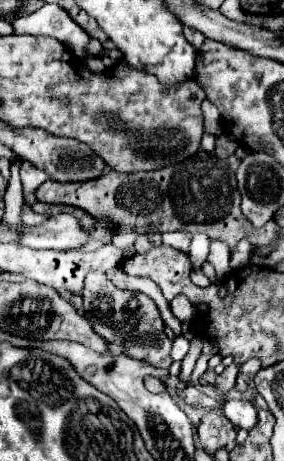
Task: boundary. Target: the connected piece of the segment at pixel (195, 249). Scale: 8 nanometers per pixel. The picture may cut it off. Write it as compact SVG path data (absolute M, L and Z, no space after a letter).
M196 234L196 236L192 238L192 244L190 244L190 252L188 252L188 256L190 256L190 260L192 260L192 264L194 264L196 268L200 268L200 266L206 262L206 258L208 258L208 246L210 246L208 236Z

